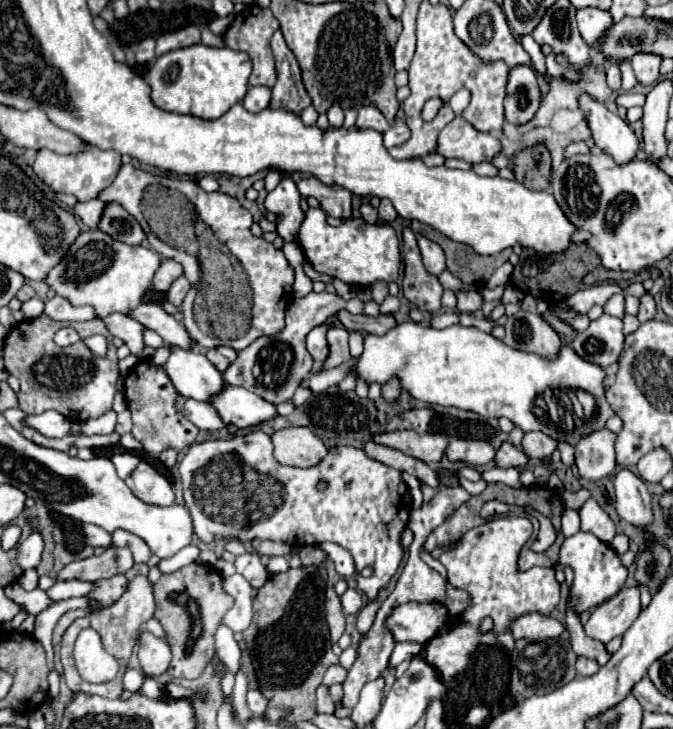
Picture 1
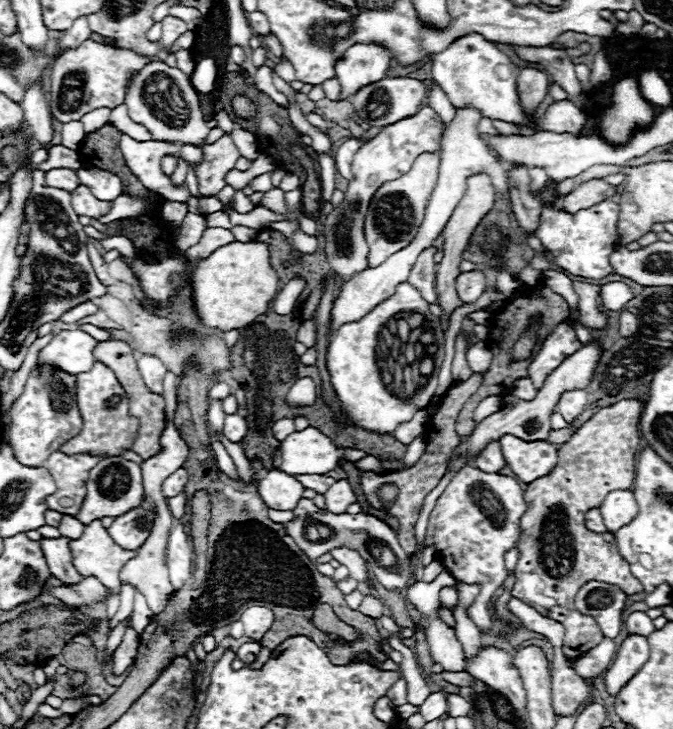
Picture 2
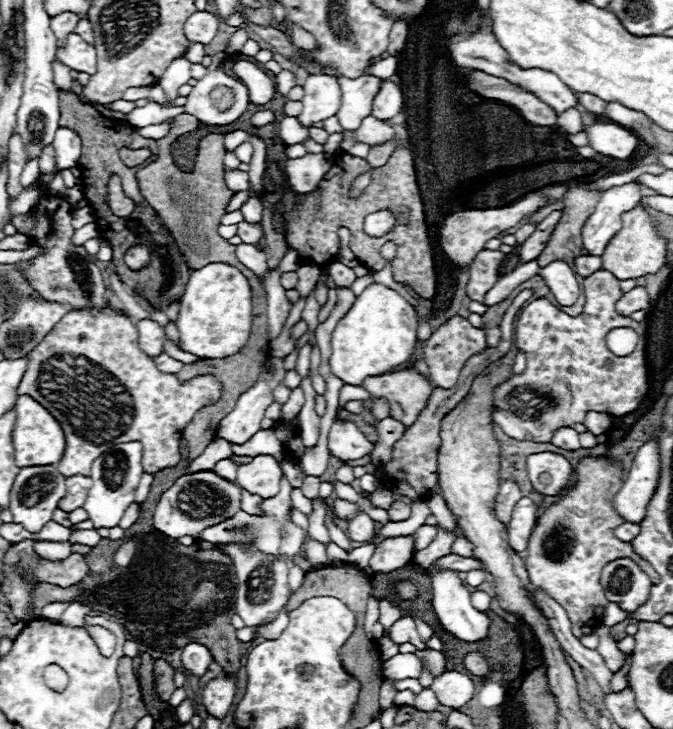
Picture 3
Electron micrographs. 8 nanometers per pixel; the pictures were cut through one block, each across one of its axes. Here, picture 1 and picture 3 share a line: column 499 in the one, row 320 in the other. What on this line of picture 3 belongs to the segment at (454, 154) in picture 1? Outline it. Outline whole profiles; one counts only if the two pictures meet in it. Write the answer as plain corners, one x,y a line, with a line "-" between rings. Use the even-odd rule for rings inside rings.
138,320
136,328
138,328
138,338
140,338
140,348
148,356
156,358
162,352
162,342
166,340
164,328
154,320

